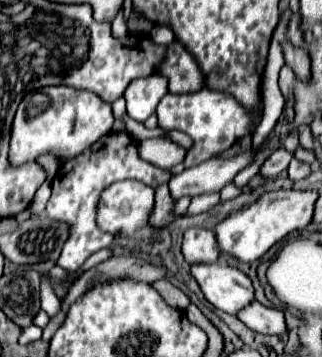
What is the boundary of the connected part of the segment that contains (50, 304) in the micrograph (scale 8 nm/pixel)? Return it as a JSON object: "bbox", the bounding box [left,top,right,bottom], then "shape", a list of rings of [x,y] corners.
{"bbox":[41,277,59,317],"shape":[[[47,277],[41,279],[41,309],[53,317],[55,313],[59,313],[59,297],[55,295],[51,283],[47,281]]]}

